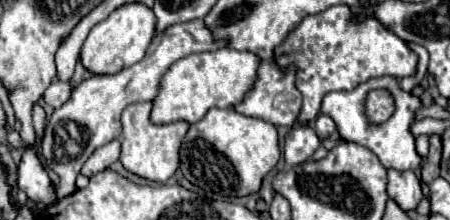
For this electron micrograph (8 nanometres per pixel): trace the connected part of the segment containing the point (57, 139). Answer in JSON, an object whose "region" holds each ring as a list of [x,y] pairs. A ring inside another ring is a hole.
{"region":[[[189,20],[175,26],[165,28],[163,32],[155,34],[151,46],[147,48],[147,54],[141,62],[133,64],[131,68],[125,68],[117,74],[101,74],[91,76],[89,80],[81,82],[69,102],[65,102],[61,108],[53,112],[53,116],[47,122],[45,138],[41,140],[41,154],[45,158],[45,164],[59,176],[59,196],[69,196],[75,192],[75,178],[83,166],[83,162],[103,144],[119,138],[121,134],[121,112],[125,106],[133,102],[147,102],[153,100],[159,92],[161,76],[169,70],[173,62],[179,58],[185,58],[195,52],[207,52],[227,46],[227,40],[213,40],[213,34],[209,28],[205,28],[203,20]]]}

